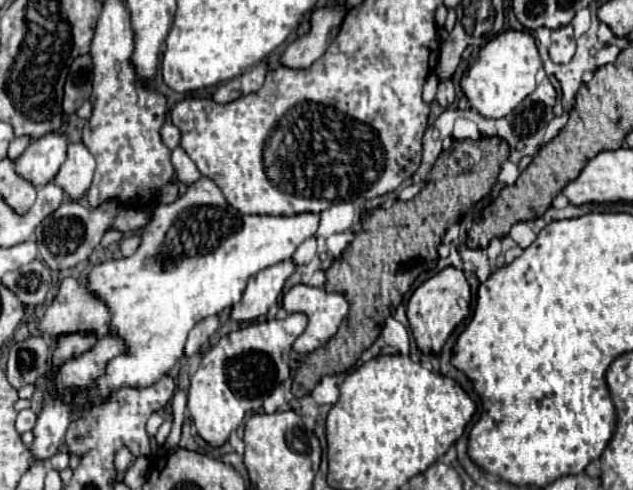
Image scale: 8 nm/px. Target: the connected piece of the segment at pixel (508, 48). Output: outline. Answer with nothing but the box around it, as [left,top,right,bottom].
[461,30,541,120]

